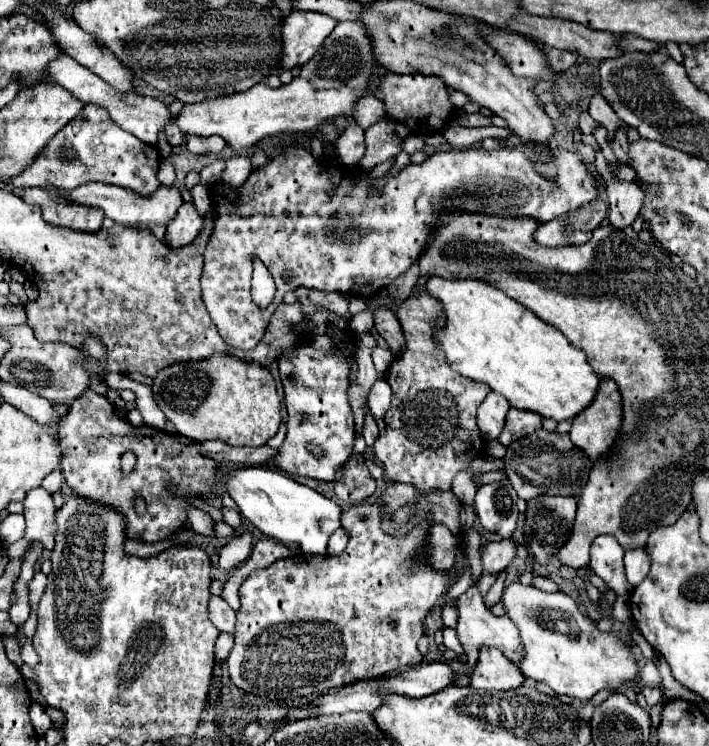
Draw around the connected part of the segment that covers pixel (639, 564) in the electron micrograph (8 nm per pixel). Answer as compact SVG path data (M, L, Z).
M638 548L638 550L628 550L624 554L624 570L626 570L626 578L632 586L638 586L648 570L650 570L650 558L646 554L646 550Z

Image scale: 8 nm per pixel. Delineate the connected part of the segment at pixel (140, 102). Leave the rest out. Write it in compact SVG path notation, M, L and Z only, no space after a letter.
M60 56L56 60L52 60L50 68L48 68L48 76L52 76L52 82L60 84L62 88L70 90L76 98L80 98L86 104L98 104L102 108L106 108L112 116L112 120L124 128L126 132L134 134L136 138L140 138L144 144L154 146L156 144L156 136L166 128L166 124L172 120L172 114L168 110L168 106L164 102L160 102L158 98L144 98L138 94L128 94L122 96L120 92L116 92L110 84L106 84L100 76L94 76L88 68L80 66L76 60L72 60L70 56Z

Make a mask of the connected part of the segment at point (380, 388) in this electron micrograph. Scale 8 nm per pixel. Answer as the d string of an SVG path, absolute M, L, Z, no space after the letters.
M376 380L376 384L370 390L370 396L368 396L370 412L376 418L382 418L388 412L388 408L390 408L390 400L392 400L390 384L386 380Z

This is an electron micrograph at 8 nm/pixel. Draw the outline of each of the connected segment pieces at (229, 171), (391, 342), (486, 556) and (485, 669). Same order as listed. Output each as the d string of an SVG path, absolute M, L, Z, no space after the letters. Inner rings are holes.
M236 154L230 160L226 160L226 170L222 174L222 180L228 186L240 186L250 176L250 172L252 172L250 158Z
M376 310L376 332L386 340L390 352L394 358L400 356L400 352L404 352L404 332L402 326L396 318L396 314L392 310Z
M502 538L500 542L492 542L482 546L482 566L484 572L500 572L516 558L516 542L514 538Z
M484 648L470 678L470 688L514 690L524 684L524 674L496 648Z

